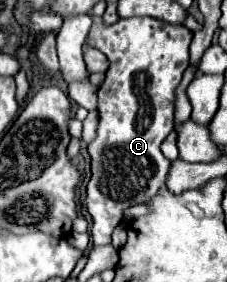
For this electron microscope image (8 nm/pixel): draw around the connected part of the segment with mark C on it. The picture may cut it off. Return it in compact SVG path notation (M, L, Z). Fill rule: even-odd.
M93 17L87 43L109 59L105 81L99 87L97 139L89 145L93 175L85 203L93 217L91 243L95 247L111 243L111 233L121 223L125 209L147 203L167 187L171 161L159 147L173 131L175 87L189 67L191 39L193 31L187 27L173 27L149 17L119 19L113 25L103 25L101 17Z

